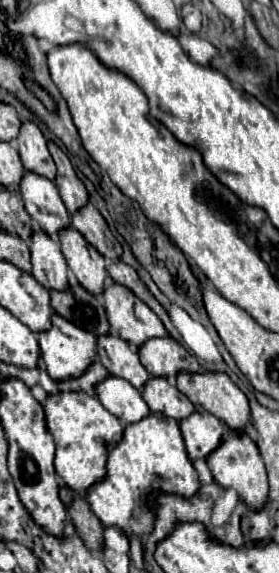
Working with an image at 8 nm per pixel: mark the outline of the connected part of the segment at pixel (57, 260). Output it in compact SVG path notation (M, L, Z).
M34 228L30 236L30 254L32 274L40 284L44 284L48 290L68 288L68 266L56 238L40 228Z

